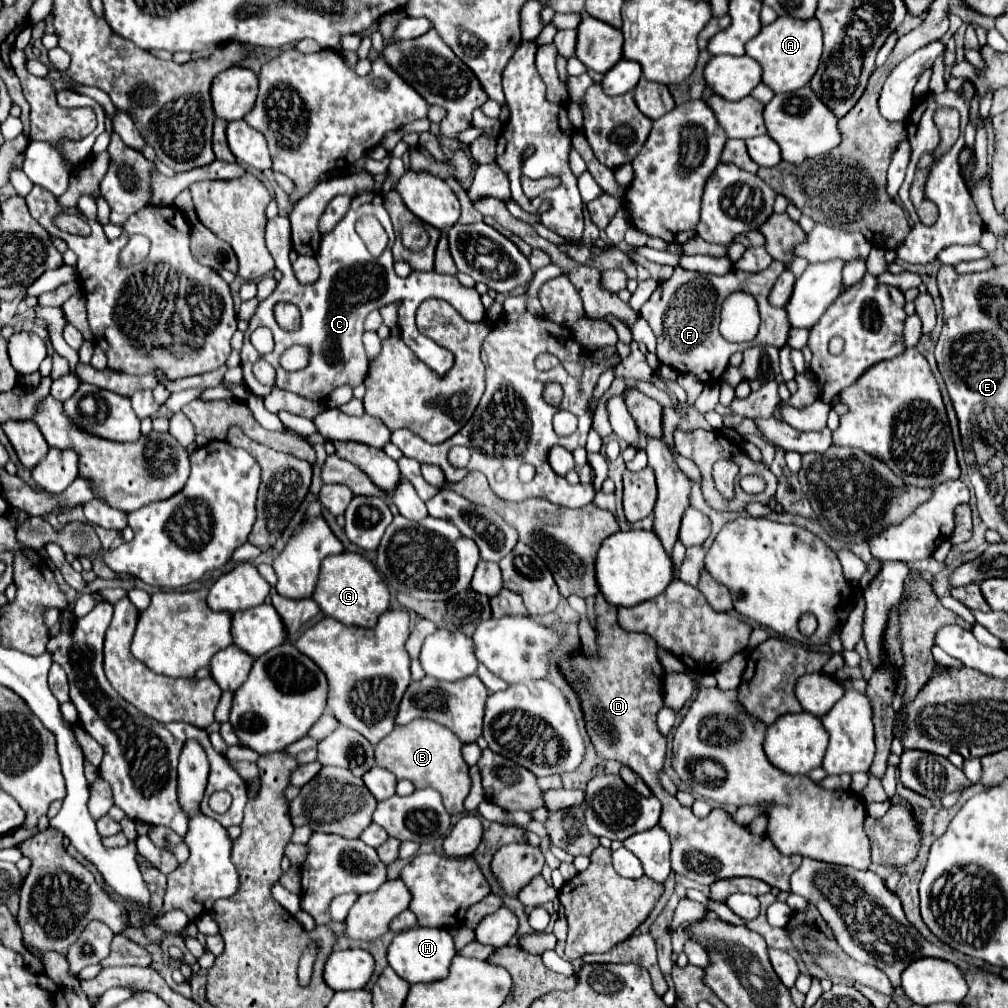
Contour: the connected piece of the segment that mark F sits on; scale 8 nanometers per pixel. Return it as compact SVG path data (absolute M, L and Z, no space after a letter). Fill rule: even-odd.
M772 262L762 272L744 272L744 270L732 268L724 276L700 274L700 272L692 272L676 266L672 278L660 282L654 294L650 296L650 300L640 308L640 316L650 324L652 332L656 334L658 360L672 366L680 374L694 374L702 382L716 382L720 374L726 370L728 358L734 352L744 352L748 346L756 346L756 344L770 344L770 346L782 348L788 340L788 330L790 330L788 314L784 308L774 308L768 302L768 294L772 292L772 286L780 274L782 274L780 262ZM732 290L734 292L746 290L754 294L758 300L762 324L760 324L758 336L752 342L732 344L720 336L720 330L718 330L720 304L728 294L732 294Z

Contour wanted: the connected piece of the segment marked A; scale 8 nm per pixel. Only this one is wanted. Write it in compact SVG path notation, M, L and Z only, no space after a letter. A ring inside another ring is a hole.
M778 16L776 22L764 26L758 36L746 44L746 54L758 60L764 68L762 80L778 92L794 92L810 82L822 56L822 30L816 18L796 20L792 16Z

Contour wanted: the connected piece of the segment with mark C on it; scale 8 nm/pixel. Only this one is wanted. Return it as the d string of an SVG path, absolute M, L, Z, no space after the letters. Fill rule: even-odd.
M364 192L352 198L352 206L348 210L348 214L334 226L332 232L322 236L322 244L320 244L320 252L315 258L320 268L320 276L314 284L300 284L296 280L296 276L292 274L292 264L290 264L289 254L292 249L291 226L288 216L276 216L268 220L265 228L266 246L274 262L276 262L276 270L282 272L282 280L278 282L276 290L260 302L256 314L250 318L250 326L244 332L244 346L242 346L242 370L244 370L244 384L250 388L252 394L264 398L270 394L270 386L264 386L256 380L256 376L252 376L252 364L256 360L266 360L268 364L274 366L276 370L276 380L274 386L280 390L288 390L294 394L300 394L308 400L326 400L330 396L330 392L342 384L350 384L350 386L358 386L364 382L366 372L368 372L368 360L364 354L364 346L362 346L362 324L364 318L374 310L374 308L382 308L388 304L398 302L398 327L401 332L401 339L406 342L414 354L428 364L436 374L446 374L450 370L450 366L454 364L454 356L450 350L438 346L434 340L428 342L426 336L418 334L416 326L416 311L418 306L428 300L428 298L442 298L446 300L450 306L454 306L454 310L458 314L462 314L464 320L468 322L480 322L486 316L486 308L480 302L480 294L476 292L476 288L466 288L458 282L456 276L446 276L446 274L436 274L434 271L419 272L412 271L406 278L396 276L394 266L392 266L392 242L394 242L394 232L392 232L392 224L390 224L390 216L382 204L382 196L376 192ZM364 214L374 214L378 216L380 224L384 224L384 230L388 230L390 236L390 244L388 248L380 254L380 258L374 258L364 242L360 240L360 236L354 232L354 224L360 216ZM278 302L294 302L300 308L302 314L302 324L298 332L286 332L284 328L278 326L278 322L272 318L272 308ZM266 326L272 330L274 334L274 350L270 354L260 354L254 350L252 342L250 342L250 334L260 328ZM294 344L302 344L308 346L312 350L312 358L310 364L304 370L298 372L284 372L280 368L280 356L286 348L294 346Z

